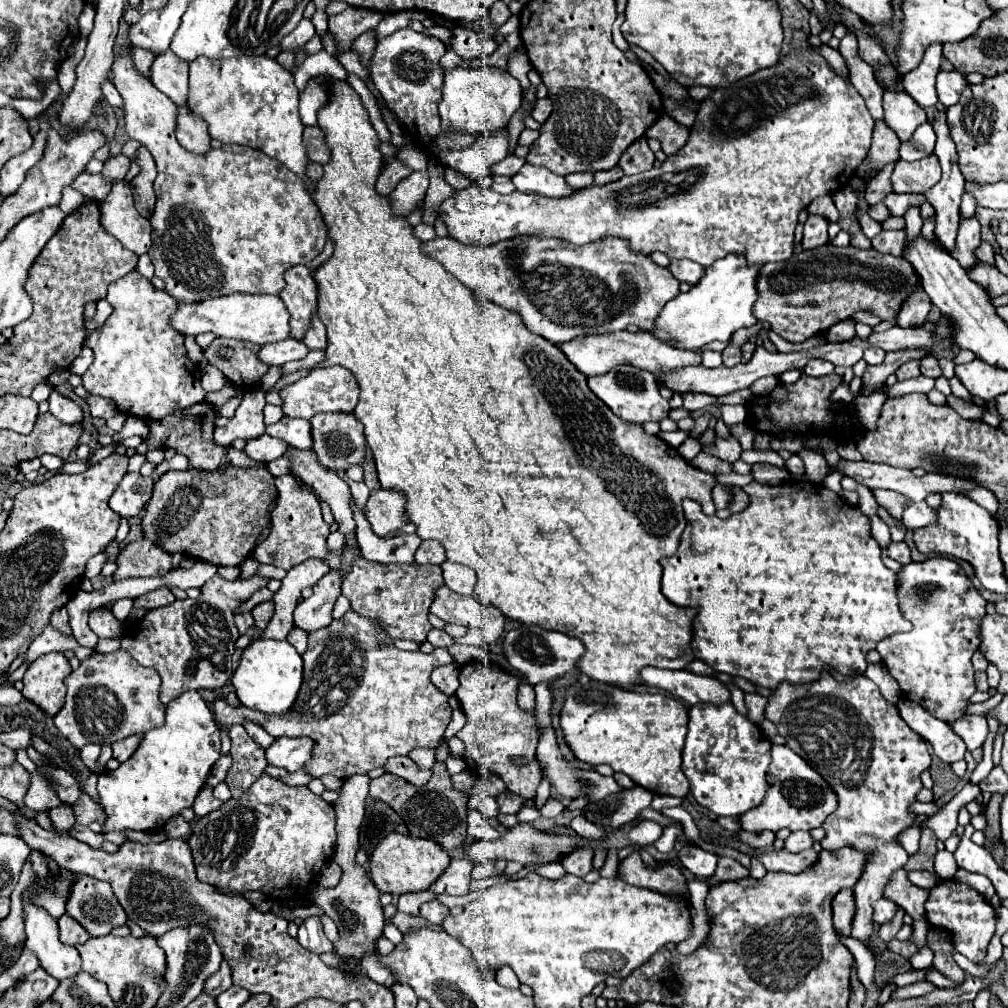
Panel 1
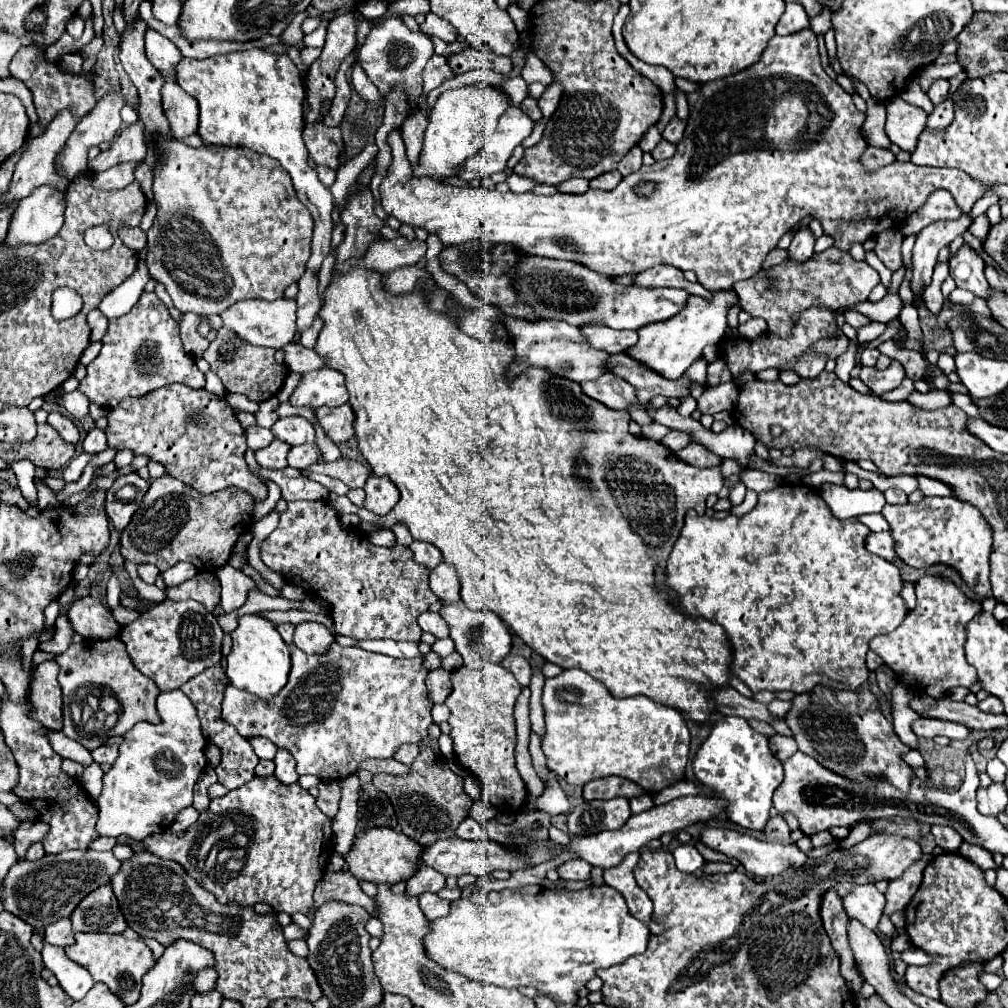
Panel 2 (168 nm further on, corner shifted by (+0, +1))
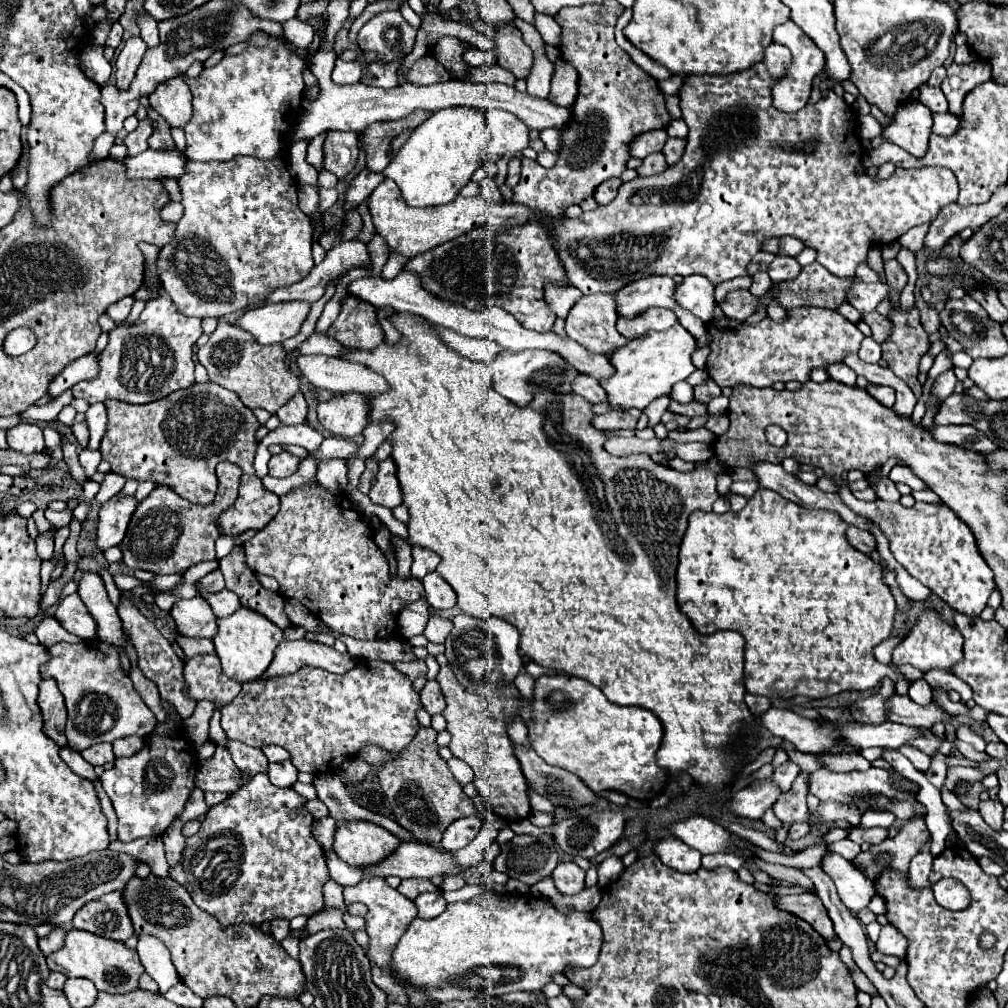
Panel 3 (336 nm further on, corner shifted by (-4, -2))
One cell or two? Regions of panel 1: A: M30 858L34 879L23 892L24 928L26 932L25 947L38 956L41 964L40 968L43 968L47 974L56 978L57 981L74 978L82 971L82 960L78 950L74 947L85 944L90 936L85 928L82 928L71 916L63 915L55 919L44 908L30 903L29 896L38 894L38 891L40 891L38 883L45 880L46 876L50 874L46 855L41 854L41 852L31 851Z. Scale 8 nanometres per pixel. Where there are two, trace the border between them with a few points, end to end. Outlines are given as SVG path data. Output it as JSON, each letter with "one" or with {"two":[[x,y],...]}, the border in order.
{"A":{"two":[[57,919],[58,938],[63,943],[73,947]]}}

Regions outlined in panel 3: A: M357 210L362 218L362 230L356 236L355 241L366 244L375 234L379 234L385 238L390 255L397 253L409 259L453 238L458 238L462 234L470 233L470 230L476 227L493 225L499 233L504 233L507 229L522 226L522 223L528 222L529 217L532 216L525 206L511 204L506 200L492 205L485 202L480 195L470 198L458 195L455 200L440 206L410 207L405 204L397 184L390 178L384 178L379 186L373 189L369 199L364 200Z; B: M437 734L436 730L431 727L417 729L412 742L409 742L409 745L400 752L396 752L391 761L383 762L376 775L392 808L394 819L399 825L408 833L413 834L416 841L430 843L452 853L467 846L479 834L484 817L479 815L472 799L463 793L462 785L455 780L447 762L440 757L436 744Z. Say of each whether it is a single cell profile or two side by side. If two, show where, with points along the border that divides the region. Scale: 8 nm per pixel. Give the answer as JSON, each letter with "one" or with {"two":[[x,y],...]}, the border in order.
{"A":{"two":[[366,200],[372,225],[376,233]]},"B":{"two":[[482,821],[476,815],[458,817],[443,831],[439,845]]}}

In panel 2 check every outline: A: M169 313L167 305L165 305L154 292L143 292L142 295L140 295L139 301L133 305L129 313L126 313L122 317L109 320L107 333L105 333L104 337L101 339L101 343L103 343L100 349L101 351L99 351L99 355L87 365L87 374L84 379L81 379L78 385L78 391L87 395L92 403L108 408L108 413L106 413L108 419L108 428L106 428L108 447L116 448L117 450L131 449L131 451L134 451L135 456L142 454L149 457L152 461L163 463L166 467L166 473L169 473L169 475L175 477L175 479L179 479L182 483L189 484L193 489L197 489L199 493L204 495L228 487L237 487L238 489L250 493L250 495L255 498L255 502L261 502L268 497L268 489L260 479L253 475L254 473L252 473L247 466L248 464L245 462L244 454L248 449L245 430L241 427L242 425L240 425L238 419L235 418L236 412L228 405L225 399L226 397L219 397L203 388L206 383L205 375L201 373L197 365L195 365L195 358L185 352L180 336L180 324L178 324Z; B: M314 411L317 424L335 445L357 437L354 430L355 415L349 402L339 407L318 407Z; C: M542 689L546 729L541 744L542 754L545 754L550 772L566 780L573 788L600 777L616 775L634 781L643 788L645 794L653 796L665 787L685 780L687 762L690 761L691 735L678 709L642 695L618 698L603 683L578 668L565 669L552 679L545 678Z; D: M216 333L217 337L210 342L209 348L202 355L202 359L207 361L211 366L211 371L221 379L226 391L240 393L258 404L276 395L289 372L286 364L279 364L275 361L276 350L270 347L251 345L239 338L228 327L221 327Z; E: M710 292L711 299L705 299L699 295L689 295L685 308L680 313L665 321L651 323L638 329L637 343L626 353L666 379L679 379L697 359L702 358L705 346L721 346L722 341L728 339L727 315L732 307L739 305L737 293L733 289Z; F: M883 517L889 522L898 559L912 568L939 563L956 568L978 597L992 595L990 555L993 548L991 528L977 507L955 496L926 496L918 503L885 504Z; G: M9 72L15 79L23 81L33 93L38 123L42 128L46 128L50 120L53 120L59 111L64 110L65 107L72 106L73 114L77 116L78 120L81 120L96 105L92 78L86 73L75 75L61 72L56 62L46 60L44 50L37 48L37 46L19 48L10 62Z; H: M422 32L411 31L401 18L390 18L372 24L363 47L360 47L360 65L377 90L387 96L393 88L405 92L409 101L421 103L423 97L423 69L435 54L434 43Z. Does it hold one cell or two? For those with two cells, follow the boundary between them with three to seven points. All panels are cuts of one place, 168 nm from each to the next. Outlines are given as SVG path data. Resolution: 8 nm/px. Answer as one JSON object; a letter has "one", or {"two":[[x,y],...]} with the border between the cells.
{"A":{"two":[[203,389],[174,383],[156,388],[143,396],[127,397],[108,408]]},"B":"one","C":"one","D":"one","E":"one","F":"one","G":"one","H":"one"}

